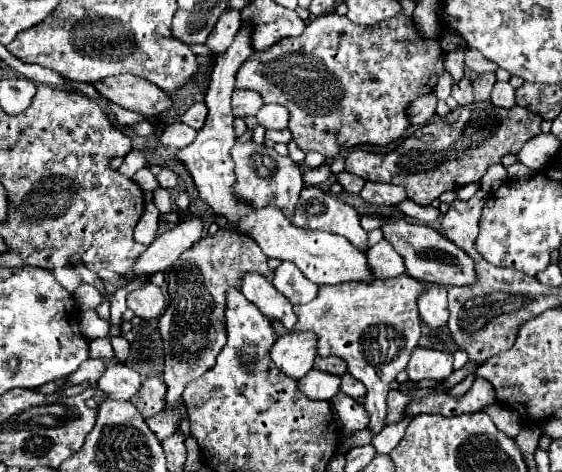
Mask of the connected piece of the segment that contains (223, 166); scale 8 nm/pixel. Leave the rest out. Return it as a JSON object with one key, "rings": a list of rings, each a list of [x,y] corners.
{"rings":[[[243,25],[239,33],[235,35],[235,41],[231,47],[215,59],[215,67],[211,73],[211,83],[205,93],[205,103],[209,107],[207,123],[197,133],[195,141],[177,151],[175,159],[185,165],[189,171],[195,189],[199,193],[199,199],[211,207],[215,215],[223,215],[229,225],[233,225],[241,235],[251,237],[261,251],[279,261],[291,261],[295,263],[301,273],[305,273],[307,279],[311,279],[317,285],[335,285],[345,281],[373,281],[373,273],[367,265],[367,259],[363,251],[357,251],[345,237],[325,233],[325,231],[305,231],[301,227],[295,227],[281,209],[277,207],[253,207],[249,201],[237,197],[233,191],[235,185],[235,163],[231,159],[231,147],[237,139],[233,131],[233,111],[231,111],[231,93],[235,89],[235,75],[239,67],[245,63],[245,59],[253,53],[251,49],[251,27]]]}

